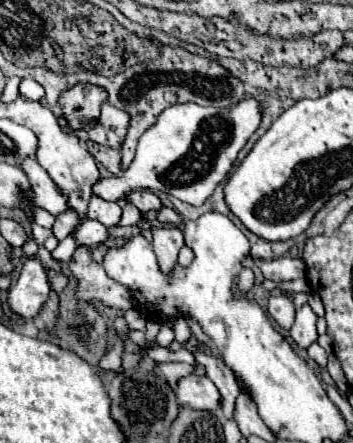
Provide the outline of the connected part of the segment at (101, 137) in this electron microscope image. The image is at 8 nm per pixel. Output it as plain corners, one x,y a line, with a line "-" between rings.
102,104
100,108
100,118
98,124
90,124
90,128
70,128
68,120
64,116
56,116
58,124
74,134
80,140
90,140
96,144
102,144
106,148
114,148
118,150
122,146
122,140
126,136
126,124
130,120
130,116
126,116
126,112
114,108
112,104

